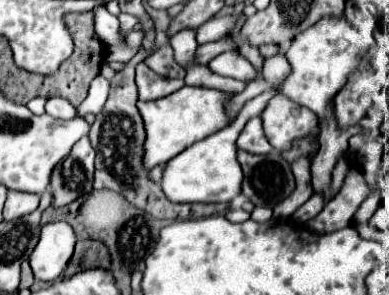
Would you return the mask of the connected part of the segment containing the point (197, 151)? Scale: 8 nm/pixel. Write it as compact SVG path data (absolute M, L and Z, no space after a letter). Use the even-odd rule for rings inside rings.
M273 90L265 92L253 100L247 100L241 112L237 114L233 126L227 126L225 130L219 130L205 140L199 140L197 144L189 146L175 158L167 162L161 186L169 200L173 202L231 202L235 196L241 194L241 182L243 182L243 170L237 160L237 146L235 140L243 128L243 122L247 122L253 116L259 116L267 104L269 98L273 98Z

